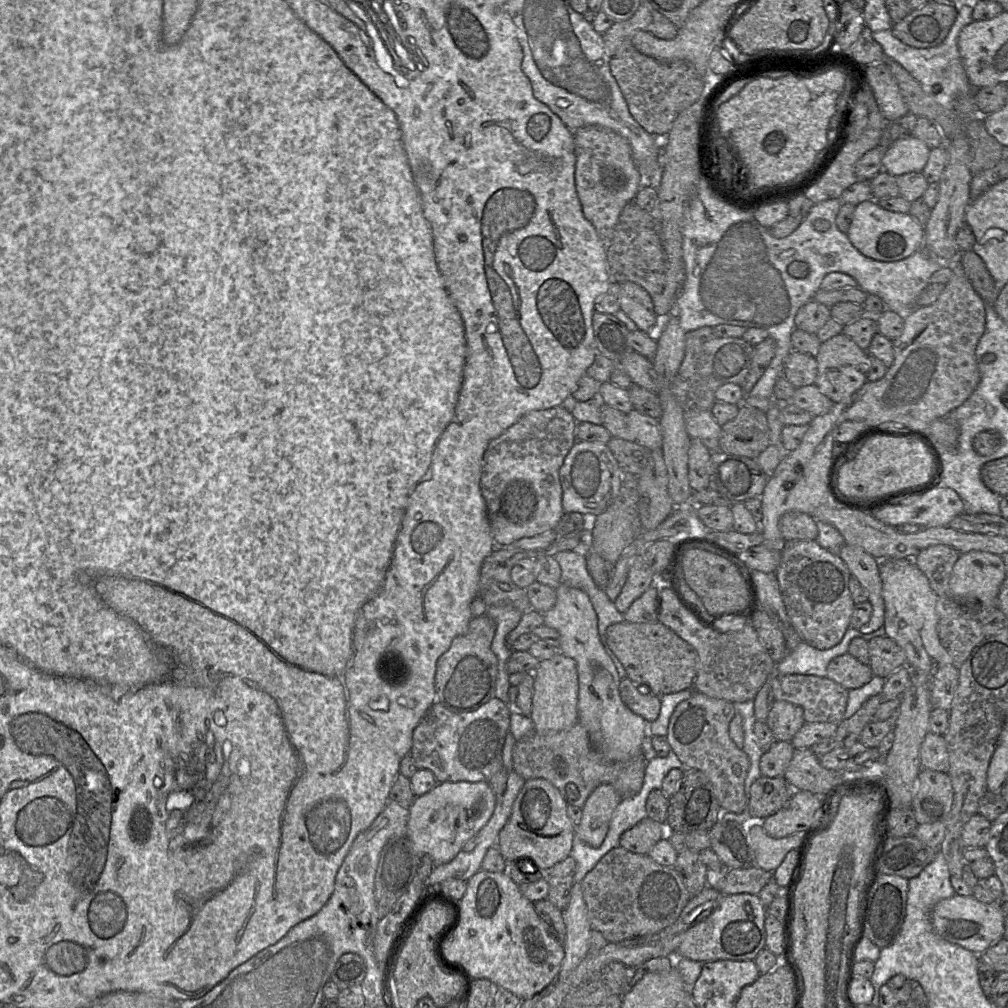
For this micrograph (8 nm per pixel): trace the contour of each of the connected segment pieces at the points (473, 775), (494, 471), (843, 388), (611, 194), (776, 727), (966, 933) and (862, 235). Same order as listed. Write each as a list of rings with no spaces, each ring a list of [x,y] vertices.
[[[490,699],[477,710],[455,713],[434,702],[415,727],[409,755],[418,769],[428,769],[438,783],[489,782],[502,767],[502,751],[510,730],[511,704]]]
[[[562,406],[534,410],[489,442],[483,455],[480,487],[497,546],[553,531],[559,523],[564,514],[559,470],[577,441],[577,424]]]
[[[843,333],[822,342],[815,358],[817,375],[814,385],[834,403],[847,401],[867,382],[869,354]]]
[[[586,126],[572,131],[575,145],[575,187],[585,218],[591,222],[599,237],[609,243],[623,208],[634,201],[642,186],[642,176],[633,160],[629,142],[621,135],[598,126]]]
[[[776,700],[766,723],[777,741],[791,742],[806,722],[801,707],[787,701]]]
[[[956,894],[939,901],[932,910],[931,922],[939,936],[975,954],[983,954],[1004,937],[1004,914],[999,903],[983,903],[974,896]]]
[[[873,199],[855,206],[852,221],[846,235],[861,254],[870,259],[883,262],[905,259],[922,249],[924,243],[924,227],[909,213],[885,210]]]

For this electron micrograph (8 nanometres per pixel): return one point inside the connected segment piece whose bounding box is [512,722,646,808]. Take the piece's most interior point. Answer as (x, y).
(567, 759)

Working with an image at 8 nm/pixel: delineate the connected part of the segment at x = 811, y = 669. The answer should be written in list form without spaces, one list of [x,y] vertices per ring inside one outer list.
[[[884,626],[869,634],[863,634],[859,630],[849,627],[841,642],[827,650],[818,650],[801,641],[794,649],[787,653],[783,660],[776,664],[777,675],[815,675],[817,677],[827,677],[828,664],[835,657],[848,653],[852,639],[859,637],[870,641],[880,636],[886,636]]]

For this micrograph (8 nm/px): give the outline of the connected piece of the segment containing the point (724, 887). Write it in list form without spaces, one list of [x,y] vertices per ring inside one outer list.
[[[758,867],[730,869],[716,887],[722,896],[734,894],[758,895],[761,889],[773,878],[772,872]]]

